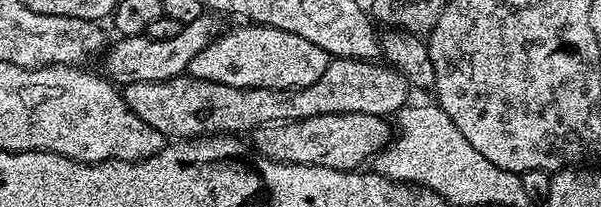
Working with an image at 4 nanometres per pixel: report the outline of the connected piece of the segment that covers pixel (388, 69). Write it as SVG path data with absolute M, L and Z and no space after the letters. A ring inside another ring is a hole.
M330 59L319 82L302 88L244 88L227 86L191 75L159 82L126 84L123 95L127 106L147 126L169 138L196 138L206 134L249 134L265 124L315 118L319 114L375 114L392 117L410 103L411 87L405 76L388 62Z

